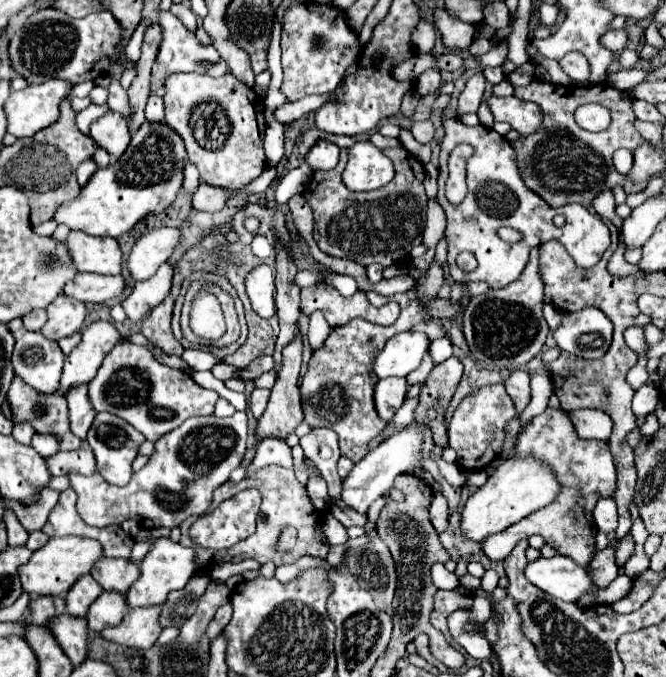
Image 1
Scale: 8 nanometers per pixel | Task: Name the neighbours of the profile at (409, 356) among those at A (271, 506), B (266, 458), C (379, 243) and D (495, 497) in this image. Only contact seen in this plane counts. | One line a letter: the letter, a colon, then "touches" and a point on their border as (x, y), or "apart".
A: apart
B: apart
C: apart
D: apart

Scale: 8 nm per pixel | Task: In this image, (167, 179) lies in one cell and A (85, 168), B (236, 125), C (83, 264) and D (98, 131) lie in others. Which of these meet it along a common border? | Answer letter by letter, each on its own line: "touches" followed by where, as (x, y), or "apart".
A: touches (90, 177)
B: touches (180, 136)
C: touches (94, 234)
D: touches (125, 148)

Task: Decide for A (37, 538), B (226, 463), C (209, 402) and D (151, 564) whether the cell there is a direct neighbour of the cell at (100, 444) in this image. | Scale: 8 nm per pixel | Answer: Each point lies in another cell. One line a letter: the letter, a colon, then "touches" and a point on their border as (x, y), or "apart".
A: apart
B: touches (115, 485)
C: touches (125, 420)
D: apart

